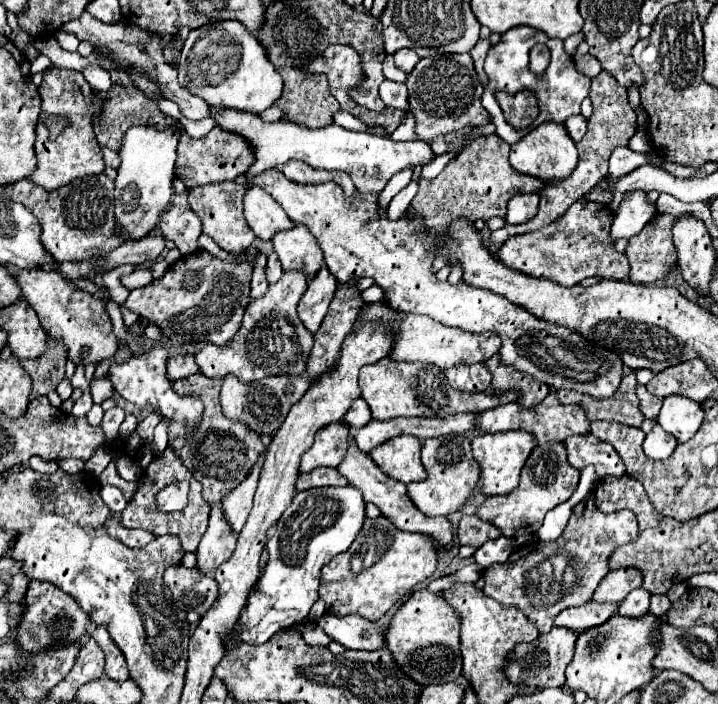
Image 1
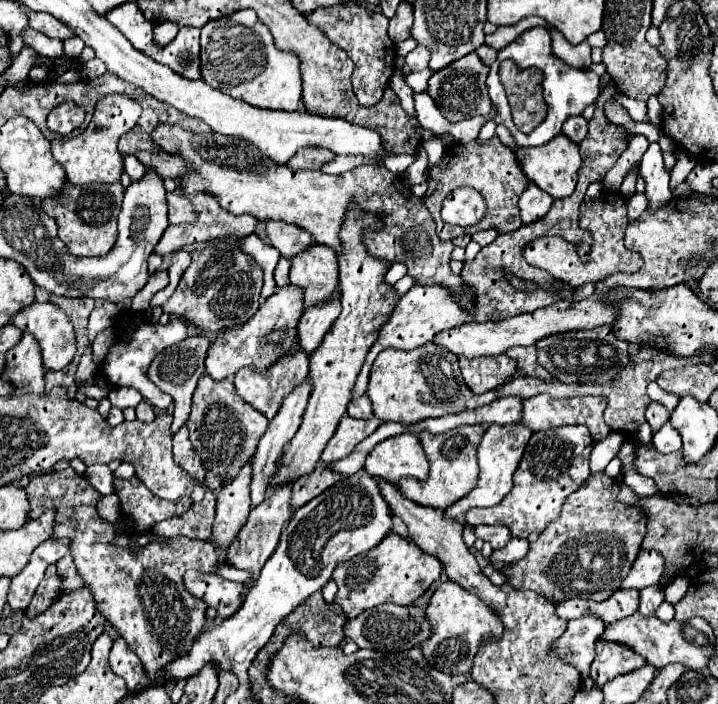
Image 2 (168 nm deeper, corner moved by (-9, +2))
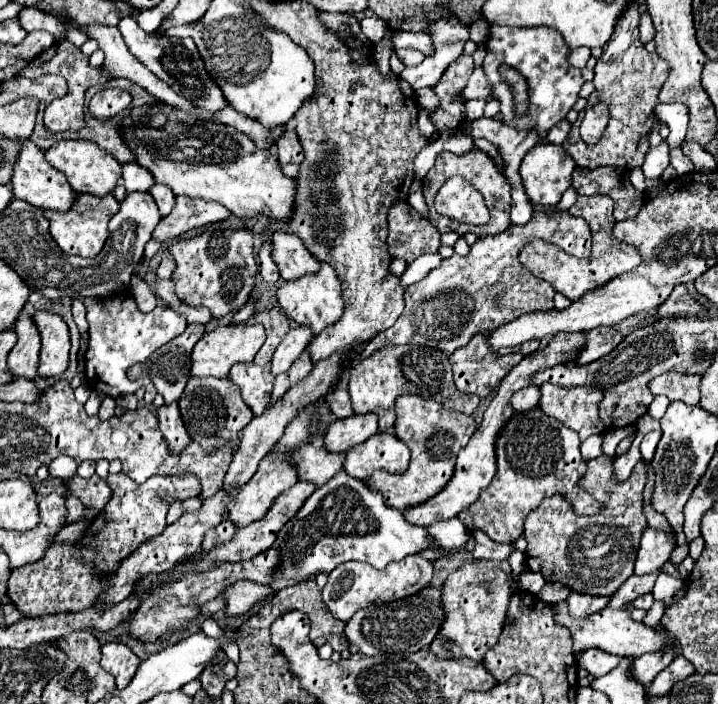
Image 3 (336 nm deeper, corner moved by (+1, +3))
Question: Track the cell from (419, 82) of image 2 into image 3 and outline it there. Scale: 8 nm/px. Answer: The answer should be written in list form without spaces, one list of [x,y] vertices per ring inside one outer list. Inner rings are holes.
[[[418,89],[416,97],[418,97],[418,103],[422,105],[422,109],[426,109],[426,111],[438,109],[438,97],[432,89]]]

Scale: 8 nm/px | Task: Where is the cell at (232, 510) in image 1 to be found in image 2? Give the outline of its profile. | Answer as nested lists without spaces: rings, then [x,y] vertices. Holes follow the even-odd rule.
[[[306,380],[300,386],[296,386],[284,398],[280,412],[270,420],[268,430],[262,436],[262,440],[258,444],[258,450],[256,450],[256,456],[252,460],[252,482],[250,482],[250,502],[252,502],[252,506],[258,506],[258,504],[262,504],[266,500],[268,488],[272,488],[272,474],[276,474],[276,462],[280,462],[280,450],[284,450],[284,446],[292,440],[292,434],[296,434],[296,430],[298,430],[298,426],[302,422],[302,414],[304,414],[304,408],[306,408],[310,390],[312,390],[310,380]]]

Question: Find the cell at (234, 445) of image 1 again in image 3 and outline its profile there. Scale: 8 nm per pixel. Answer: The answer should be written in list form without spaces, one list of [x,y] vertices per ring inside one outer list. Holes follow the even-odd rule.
[[[190,377],[178,403],[180,403],[180,413],[184,419],[184,425],[190,433],[190,439],[200,443],[206,451],[214,451],[226,443],[238,443],[238,433],[254,417],[254,413],[242,401],[240,389],[230,379]]]

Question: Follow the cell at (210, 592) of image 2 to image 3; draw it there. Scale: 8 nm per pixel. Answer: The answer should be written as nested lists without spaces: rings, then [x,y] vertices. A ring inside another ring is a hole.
[[[236,581],[234,585],[230,585],[222,593],[222,597],[228,599],[228,605],[226,605],[224,611],[228,615],[244,615],[274,593],[276,591],[270,589],[268,585],[260,585],[260,583],[254,583],[254,581]]]

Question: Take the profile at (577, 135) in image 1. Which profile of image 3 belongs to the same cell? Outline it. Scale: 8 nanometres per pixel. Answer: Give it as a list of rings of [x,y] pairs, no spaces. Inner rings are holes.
[[[562,119],[546,133],[546,141],[554,143],[554,145],[562,145],[564,139],[568,137],[568,131],[570,131],[570,123],[566,119]]]

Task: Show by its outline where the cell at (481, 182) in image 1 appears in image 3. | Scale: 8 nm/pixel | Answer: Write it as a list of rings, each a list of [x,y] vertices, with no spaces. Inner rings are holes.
[[[474,149],[466,155],[454,155],[450,151],[442,151],[438,153],[436,157],[436,163],[434,167],[430,169],[430,173],[426,175],[424,179],[424,197],[426,197],[426,203],[430,207],[430,223],[440,231],[440,233],[446,233],[446,231],[452,231],[452,219],[448,217],[442,217],[436,213],[434,209],[434,197],[438,193],[438,189],[442,187],[442,183],[448,179],[448,177],[454,177],[454,175],[462,175],[464,179],[468,179],[478,191],[482,191],[484,199],[486,199],[486,205],[490,209],[490,221],[486,225],[470,225],[470,223],[456,223],[456,233],[458,235],[464,235],[468,231],[476,233],[478,237],[486,237],[486,235],[496,235],[496,233],[502,233],[504,229],[508,229],[510,225],[510,185],[508,181],[504,179],[504,175],[498,171],[496,163],[480,149]]]

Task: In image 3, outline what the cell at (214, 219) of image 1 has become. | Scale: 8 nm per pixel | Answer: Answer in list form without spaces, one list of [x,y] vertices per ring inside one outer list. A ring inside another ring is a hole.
[[[176,197],[174,209],[166,217],[160,219],[152,237],[160,243],[172,241],[194,227],[202,227],[206,223],[228,219],[228,217],[230,217],[230,211],[218,205],[216,201]]]

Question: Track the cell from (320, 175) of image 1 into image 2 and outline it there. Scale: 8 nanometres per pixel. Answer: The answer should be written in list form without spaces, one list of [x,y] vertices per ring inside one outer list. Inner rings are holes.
[[[304,148],[298,150],[296,156],[288,162],[292,170],[320,170],[326,162],[332,162],[334,154],[324,148]]]

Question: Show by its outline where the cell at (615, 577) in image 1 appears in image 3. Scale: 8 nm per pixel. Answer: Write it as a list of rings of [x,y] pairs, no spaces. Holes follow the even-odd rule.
[[[648,527],[642,533],[642,543],[640,543],[634,573],[644,575],[644,573],[656,571],[658,567],[662,567],[670,559],[670,553],[674,549],[676,549],[676,533],[674,531],[664,533],[660,529]]]

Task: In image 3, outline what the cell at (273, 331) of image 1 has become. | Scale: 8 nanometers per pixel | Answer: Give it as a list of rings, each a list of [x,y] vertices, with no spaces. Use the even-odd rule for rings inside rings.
[[[218,325],[206,331],[192,349],[192,377],[228,377],[234,363],[250,363],[266,339],[262,325]]]

